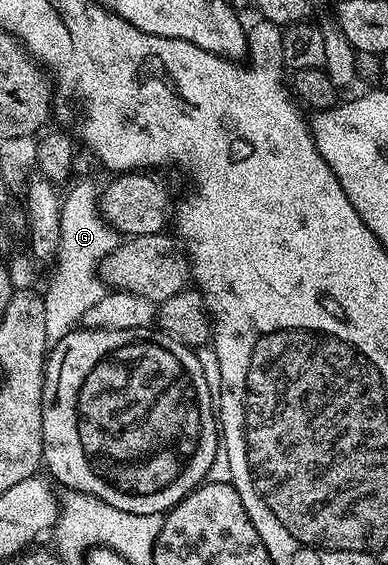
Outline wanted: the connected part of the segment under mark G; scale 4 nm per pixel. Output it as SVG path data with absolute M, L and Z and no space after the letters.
M82 179L66 195L63 196L59 213L59 245L56 254L56 275L53 277L47 291L44 291L46 343L51 349L62 341L66 335L83 320L88 309L102 300L106 294L106 285L99 275L99 264L105 255L113 252L120 242L120 235L99 211L99 190L92 183L93 180Z

